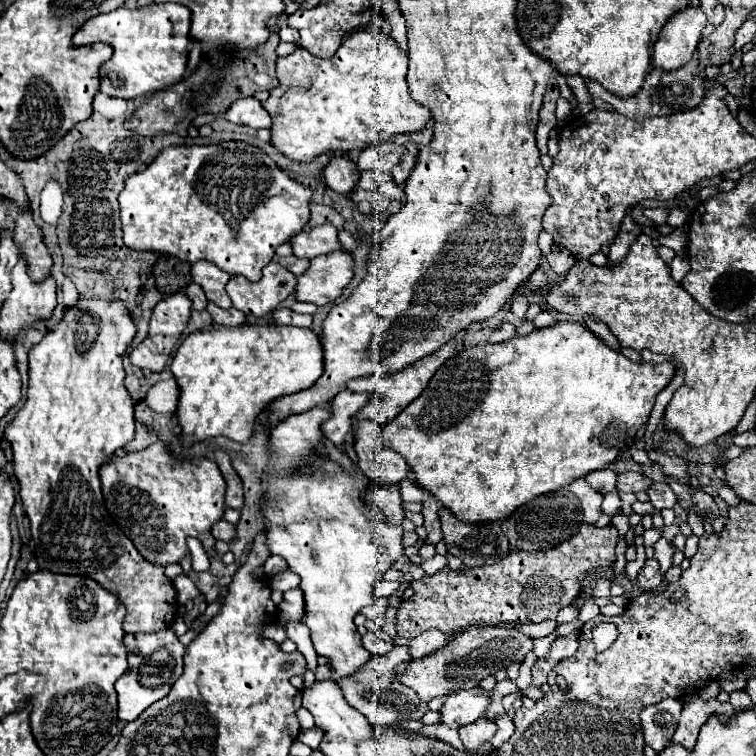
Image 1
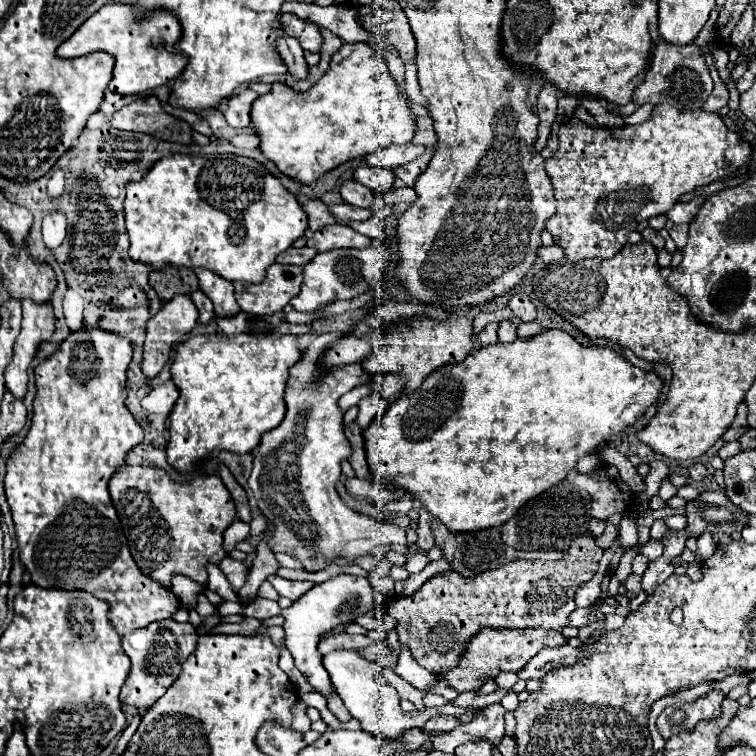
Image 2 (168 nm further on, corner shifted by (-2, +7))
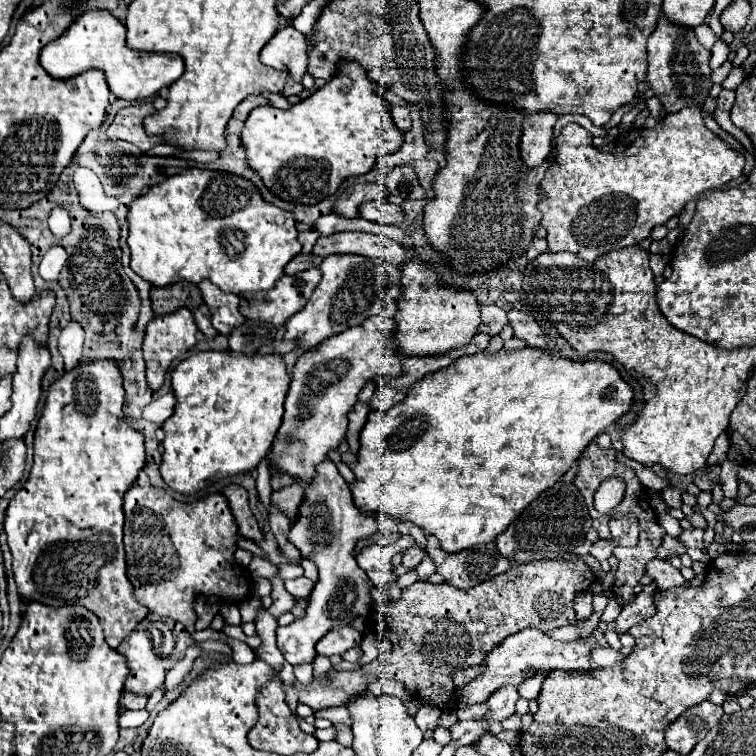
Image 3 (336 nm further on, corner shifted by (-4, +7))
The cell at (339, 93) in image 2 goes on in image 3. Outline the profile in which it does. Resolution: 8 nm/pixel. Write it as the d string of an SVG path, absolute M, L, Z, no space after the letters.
M342 62L338 74L332 80L328 80L320 90L316 90L306 100L290 106L288 110L278 110L274 106L254 108L240 132L240 142L246 148L248 166L276 196L284 192L286 202L312 206L336 194L344 180L368 174L382 154L396 152L404 142L402 132L390 118L390 106L378 98L376 88L378 86L368 78L364 68L354 62Z

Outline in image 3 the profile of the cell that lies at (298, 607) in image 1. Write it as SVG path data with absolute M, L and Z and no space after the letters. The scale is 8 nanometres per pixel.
M302 576L302 578L296 578L296 580L286 580L284 586L286 586L286 590L288 590L294 598L300 598L300 596L308 596L308 594L312 592L314 582Z

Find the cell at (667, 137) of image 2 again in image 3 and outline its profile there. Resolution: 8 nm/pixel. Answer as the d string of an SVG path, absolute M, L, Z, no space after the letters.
M686 106L680 112L666 114L654 128L634 128L618 138L612 154L600 152L592 146L592 136L578 124L568 124L556 138L558 156L554 166L548 168L540 180L542 198L538 210L542 212L542 222L548 230L548 250L562 252L568 250L586 262L596 262L596 258L618 250L636 246L650 236L654 226L666 224L672 216L678 216L686 202L696 198L700 192L710 188L720 188L730 180L736 180L744 170L744 156L740 156L728 142L710 132L702 122L702 112L698 106Z

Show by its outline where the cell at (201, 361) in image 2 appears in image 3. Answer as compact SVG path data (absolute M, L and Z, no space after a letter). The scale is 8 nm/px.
M194 352L190 358L182 360L174 372L172 372L172 392L176 396L176 408L174 408L174 414L162 424L162 430L164 430L164 440L162 440L162 446L164 446L164 454L162 454L162 464L160 464L160 474L164 478L164 482L174 490L174 492L180 492L184 496L192 496L200 490L204 490L208 486L208 482L212 480L218 480L218 478L228 478L228 476L234 476L234 474L242 474L242 472L250 472L252 468L256 468L260 464L260 460L266 458L270 446L272 446L272 440L282 424L282 414L284 414L284 398L286 398L286 392L288 392L288 384L290 384L290 376L286 374L286 366L282 362L282 356L278 354L268 354L268 356L258 356L258 354L234 354L234 352Z

